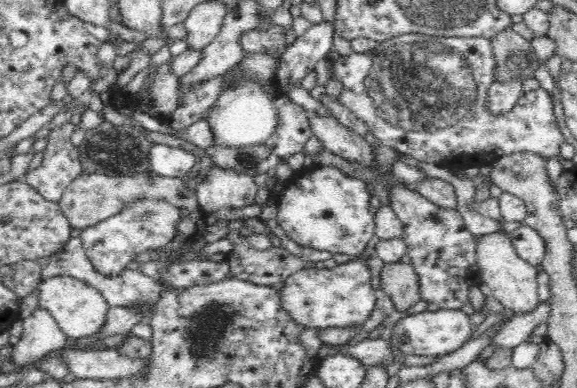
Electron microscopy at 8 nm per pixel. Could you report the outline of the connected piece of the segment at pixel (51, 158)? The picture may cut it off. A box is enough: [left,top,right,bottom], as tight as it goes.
[24,122,83,203]

